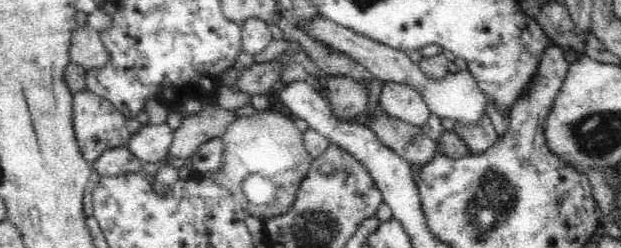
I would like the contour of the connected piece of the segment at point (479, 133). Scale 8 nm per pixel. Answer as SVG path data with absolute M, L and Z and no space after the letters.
M486 113L473 126L458 121L454 125L455 133L468 145L470 155L484 155L486 149L499 140Z

